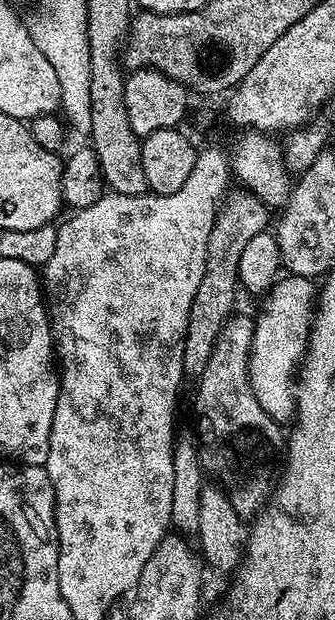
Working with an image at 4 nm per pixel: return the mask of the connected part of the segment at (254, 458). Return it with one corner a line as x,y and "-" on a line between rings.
233,314
218,333
214,353
206,369
198,377
200,388
196,391
196,411
200,414
198,438
202,448
200,461
209,476
217,475
219,486
224,488
228,500
242,517
252,517
267,504
274,490
272,458
281,454
286,435
281,424
272,420
270,413
258,405
248,376
248,358
252,344
251,314

